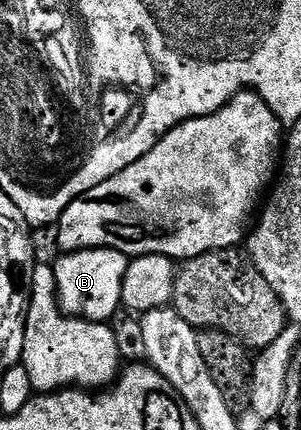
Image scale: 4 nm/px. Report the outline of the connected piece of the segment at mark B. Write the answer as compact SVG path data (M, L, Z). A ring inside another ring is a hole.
M100 247L86 251L70 251L52 264L57 282L55 296L66 315L74 319L86 319L92 323L109 323L112 315L122 310L123 277L127 277L130 256L115 249Z

